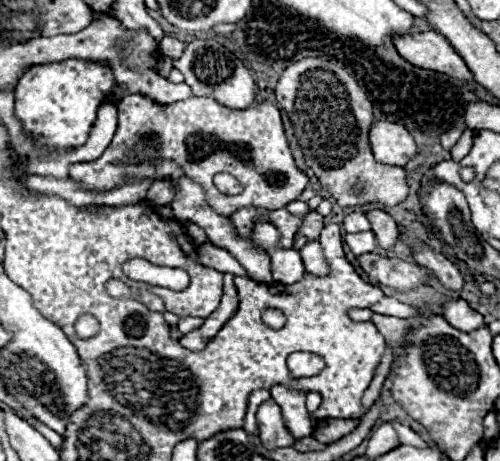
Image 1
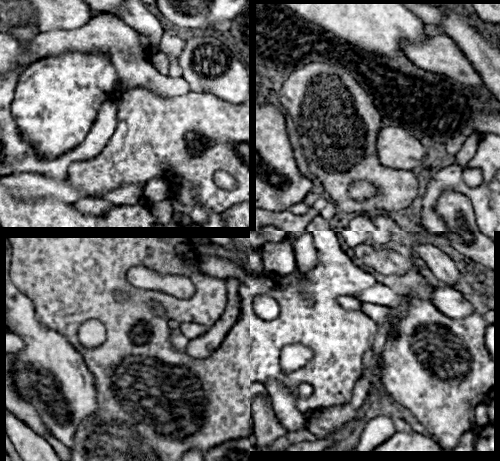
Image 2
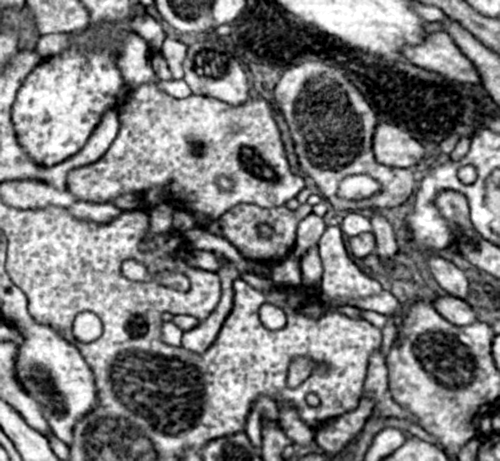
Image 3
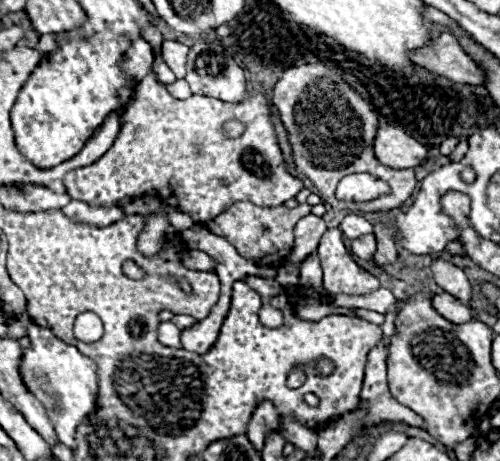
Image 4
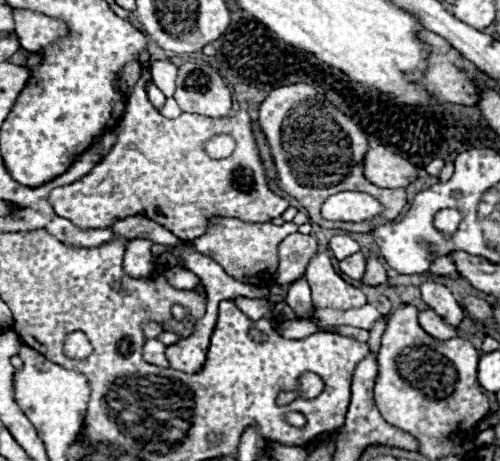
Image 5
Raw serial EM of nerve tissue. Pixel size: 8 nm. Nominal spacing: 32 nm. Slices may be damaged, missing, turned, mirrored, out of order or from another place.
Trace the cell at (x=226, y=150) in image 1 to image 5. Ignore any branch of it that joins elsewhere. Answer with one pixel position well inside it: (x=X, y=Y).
(x=160, y=168)

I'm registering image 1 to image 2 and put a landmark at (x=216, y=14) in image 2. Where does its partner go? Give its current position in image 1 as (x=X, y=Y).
(x=217, y=18)

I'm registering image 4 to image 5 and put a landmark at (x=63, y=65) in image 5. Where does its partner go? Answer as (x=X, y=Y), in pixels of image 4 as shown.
(x=75, y=47)

